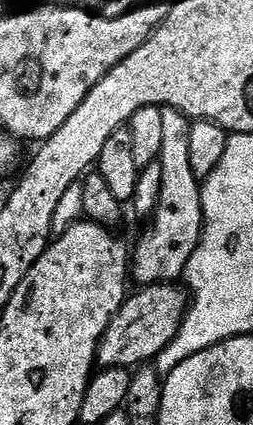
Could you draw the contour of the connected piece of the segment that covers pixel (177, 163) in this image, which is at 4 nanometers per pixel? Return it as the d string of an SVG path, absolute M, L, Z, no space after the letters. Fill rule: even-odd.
M162 109L164 136L157 160L161 172L160 199L152 217L154 226L143 235L142 246L132 253L132 277L142 287L177 282L185 274L188 259L192 259L202 238L202 185L192 175L191 124L190 118L180 111Z

